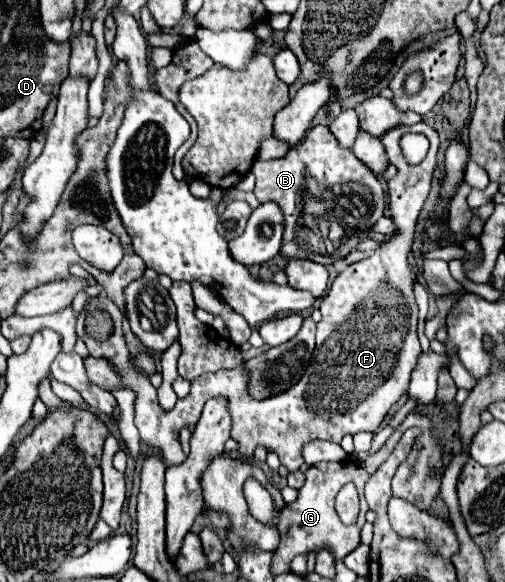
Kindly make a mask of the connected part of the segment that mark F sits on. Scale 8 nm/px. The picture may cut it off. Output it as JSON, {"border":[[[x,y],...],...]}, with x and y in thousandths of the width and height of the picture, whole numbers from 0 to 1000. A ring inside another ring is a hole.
{"border":[[[792,216],[780,220],[772,227],[764,227],[756,234],[756,247],[760,258],[768,265],[772,282],[780,282],[788,289],[788,299],[768,313],[768,344],[772,344],[772,364],[776,364],[776,378],[788,388],[788,399],[776,405],[772,416],[760,416],[756,426],[749,426],[741,433],[741,440],[689,457],[677,471],[665,474],[657,495],[650,498],[650,505],[638,512],[634,522],[634,536],[638,536],[638,550],[630,553],[630,570],[626,570],[626,601],[622,601],[622,619],[614,622],[614,632],[598,643],[598,653],[590,653],[586,663],[574,663],[566,674],[554,674],[550,680],[535,680],[527,687],[503,687],[491,677],[491,646],[487,646],[487,632],[471,629],[463,636],[436,636],[428,643],[400,643],[392,649],[380,653],[380,670],[364,687],[352,687],[352,694],[341,704],[321,704],[313,698],[309,687],[309,670],[305,663],[293,656],[289,646],[281,646],[281,639],[273,639],[273,632],[265,629],[261,615],[257,615],[257,601],[250,595],[246,584],[246,567],[242,567],[242,553],[246,553],[246,540],[242,533],[214,512],[214,509],[198,509],[186,522],[194,529],[210,529],[222,533],[222,550],[226,550],[226,570],[214,584],[194,588],[182,577],[174,577],[162,567],[162,543],[158,550],[158,570],[162,570],[162,584],[170,588],[178,612],[186,615],[210,615],[230,643],[242,649],[242,663],[253,670],[269,674],[269,687],[265,687],[265,729],[277,739],[277,753],[281,759],[289,759],[293,766],[305,766],[313,773],[321,773],[325,794],[337,804],[337,797],[360,797],[368,789],[364,773],[356,766],[352,756],[352,742],[368,732],[376,739],[384,739],[392,718],[396,718],[396,704],[404,701],[412,684],[448,684],[455,691],[455,711],[459,711],[459,753],[467,759],[475,759],[475,777],[483,784],[503,784],[503,770],[511,763],[519,763],[527,773],[547,777],[554,784],[554,794],[578,811],[590,808],[602,790],[598,790],[598,763],[614,759],[614,756],[657,756],[665,763],[673,763],[673,756],[685,746],[705,746],[705,742],[745,742],[749,732],[756,729],[756,722],[764,718],[768,704],[776,694],[784,694],[792,687],[792,680],[808,670],[812,660],[812,639],[824,629],[824,615],[836,605],[832,601],[832,588],[828,588],[828,574],[824,574],[824,560],[828,560],[828,526],[820,519],[820,485],[824,485],[824,464],[828,457],[820,454],[820,460],[812,460],[808,454],[808,436],[816,433],[816,409],[820,409],[820,392],[824,392],[824,378],[828,368],[848,340],[853,325],[855,299],[859,299],[859,285],[863,285],[863,261],[867,261],[867,230],[859,220],[851,216]],[[808,227],[832,227],[851,241],[851,254],[844,271],[824,282],[812,285],[792,258],[792,237]]]}

